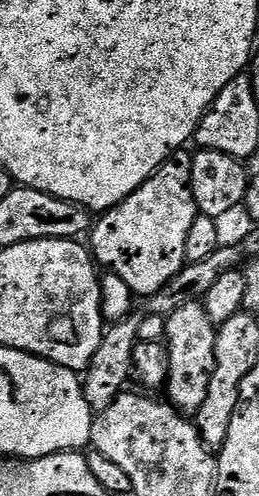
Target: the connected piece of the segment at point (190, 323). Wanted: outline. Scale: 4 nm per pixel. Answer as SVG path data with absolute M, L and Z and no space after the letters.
M192 301L168 314L165 341L169 354L168 404L185 415L195 415L207 399L211 375L215 367L215 343L218 326L205 310L204 304Z

